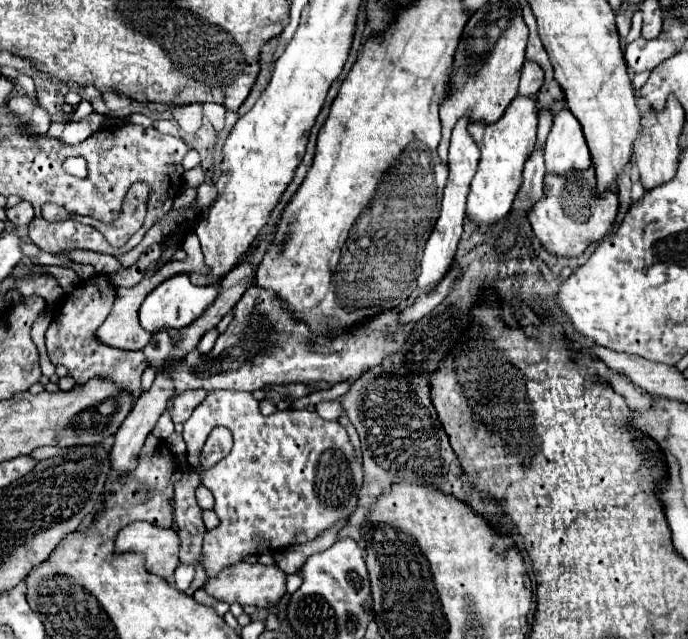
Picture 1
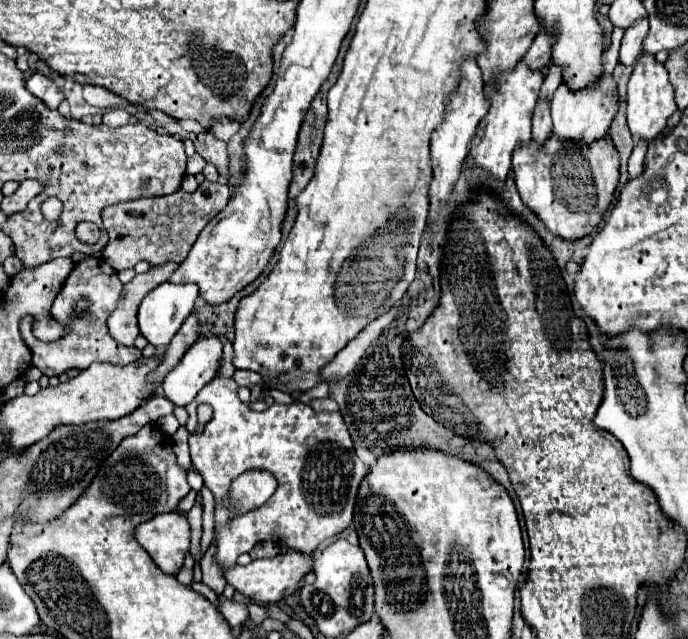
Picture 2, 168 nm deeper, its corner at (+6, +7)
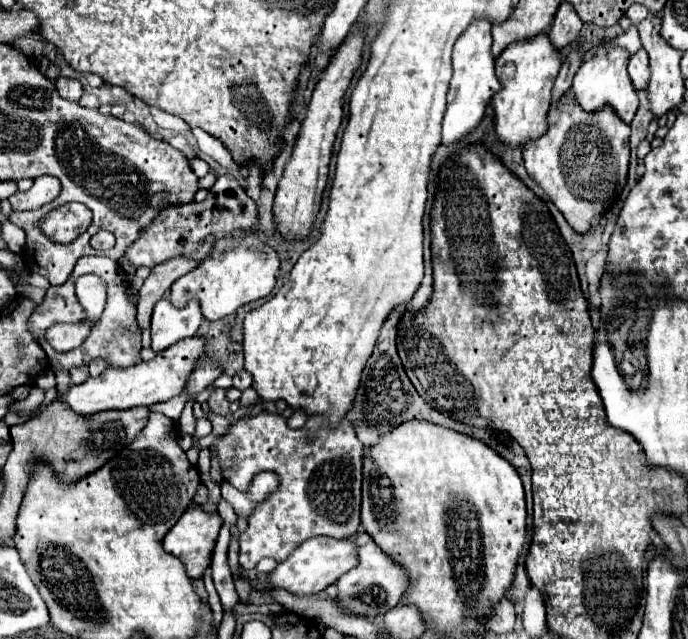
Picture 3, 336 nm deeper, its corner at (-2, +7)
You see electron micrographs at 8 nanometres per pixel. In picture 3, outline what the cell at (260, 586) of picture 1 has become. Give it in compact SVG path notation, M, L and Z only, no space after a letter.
M329 536L311 538L301 546L297 546L297 550L293 550L293 554L287 560L279 562L277 568L267 574L267 588L273 588L273 590L283 588L295 596L311 596L311 594L323 592L325 586L333 584L335 578L343 576L347 570L351 570L357 564L355 550L357 546L349 540L335 540Z

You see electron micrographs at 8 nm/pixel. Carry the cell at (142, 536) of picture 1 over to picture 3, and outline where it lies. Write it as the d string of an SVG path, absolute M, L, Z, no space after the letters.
M199 506L183 512L177 524L161 540L165 552L179 558L189 578L201 578L209 566L211 550L221 528L219 514L205 514Z

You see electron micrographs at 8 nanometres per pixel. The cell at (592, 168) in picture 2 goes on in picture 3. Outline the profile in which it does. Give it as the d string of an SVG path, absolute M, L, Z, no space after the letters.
M571 92L551 106L547 124L549 130L541 138L525 144L525 168L565 216L567 224L579 234L589 232L599 226L617 188L625 186L629 168L629 126L619 120L611 108L603 108L595 114L583 112Z

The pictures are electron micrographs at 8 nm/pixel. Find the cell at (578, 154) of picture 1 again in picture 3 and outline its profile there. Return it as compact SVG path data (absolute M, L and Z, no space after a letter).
M607 48L607 50L599 50L589 62L581 64L581 68L577 70L573 84L571 84L571 92L575 96L575 102L587 110L587 112L597 112L605 106L613 108L615 114L623 120L623 122L631 122L639 100L637 100L637 92L631 84L631 78L627 74L627 62L629 62L629 52L623 48Z

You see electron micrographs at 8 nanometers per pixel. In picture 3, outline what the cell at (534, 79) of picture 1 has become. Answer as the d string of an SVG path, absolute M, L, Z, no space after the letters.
M563 2L553 18L553 24L547 32L551 44L557 48L557 50L563 50L565 46L569 46L577 36L579 36L579 30L581 30L583 22L581 18L575 14L573 6L569 2Z

